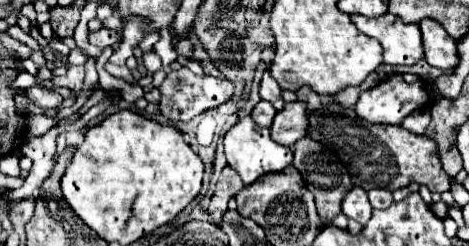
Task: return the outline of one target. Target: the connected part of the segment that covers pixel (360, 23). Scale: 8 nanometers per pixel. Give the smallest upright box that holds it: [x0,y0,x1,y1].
[351,16,423,66]

